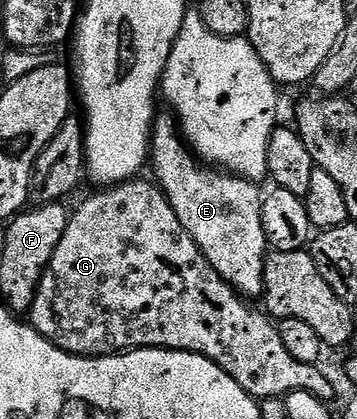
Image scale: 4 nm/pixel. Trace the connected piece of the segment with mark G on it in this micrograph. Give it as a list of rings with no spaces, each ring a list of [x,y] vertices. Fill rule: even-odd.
[[[136,177],[127,180],[126,183],[117,183],[112,187],[96,190],[96,195],[89,196],[76,211],[70,212],[65,237],[61,237],[61,245],[57,245],[57,253],[53,253],[49,265],[43,268],[43,276],[29,312],[31,326],[45,338],[56,343],[58,347],[68,351],[70,355],[90,355],[92,357],[114,355],[124,351],[133,351],[140,347],[161,347],[168,351],[192,351],[194,355],[204,355],[209,361],[216,363],[222,371],[229,373],[229,377],[233,377],[233,381],[237,381],[237,385],[241,385],[241,389],[245,389],[245,393],[256,401],[278,395],[286,397],[290,391],[308,391],[322,399],[334,400],[335,387],[318,371],[320,368],[314,363],[297,361],[297,357],[289,354],[289,349],[285,349],[285,345],[281,341],[281,333],[273,322],[272,316],[262,310],[259,312],[255,307],[250,307],[247,304],[250,302],[234,287],[230,287],[217,273],[217,269],[213,269],[213,265],[209,265],[209,261],[201,253],[197,241],[193,241],[193,237],[185,229],[185,225],[181,225],[181,221],[177,221],[177,213],[173,213],[171,202],[167,200],[167,196],[154,182],[151,183],[146,183],[143,177]]]

